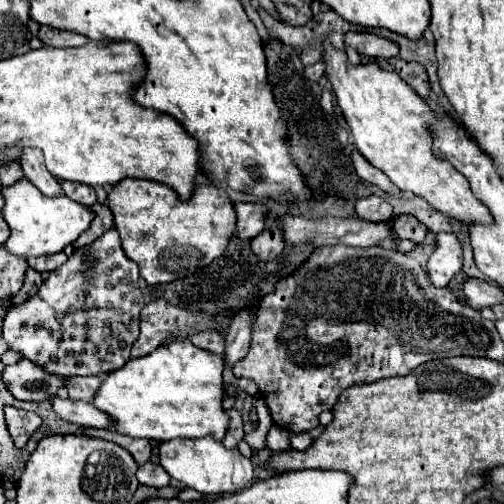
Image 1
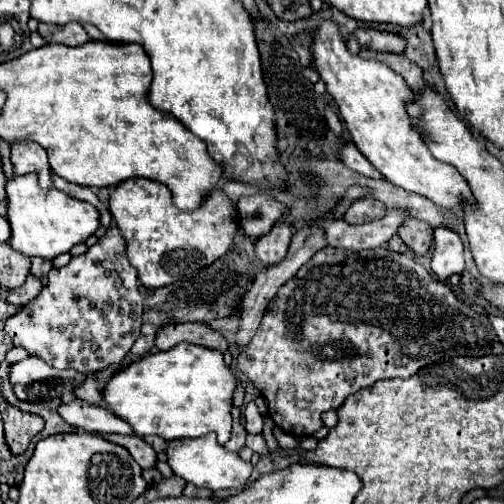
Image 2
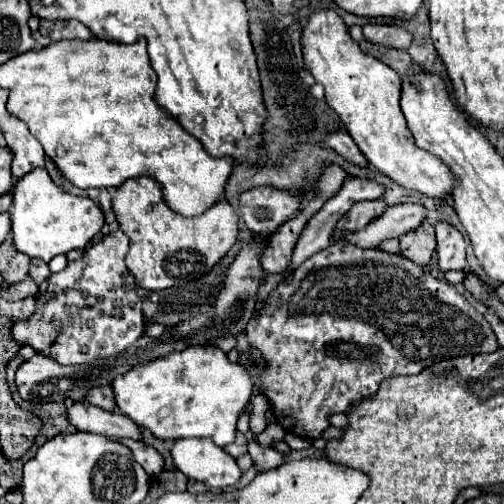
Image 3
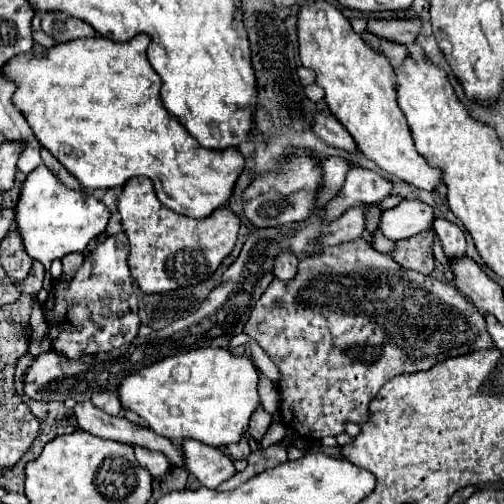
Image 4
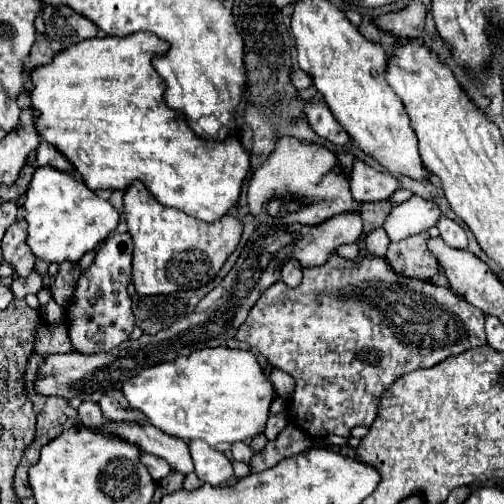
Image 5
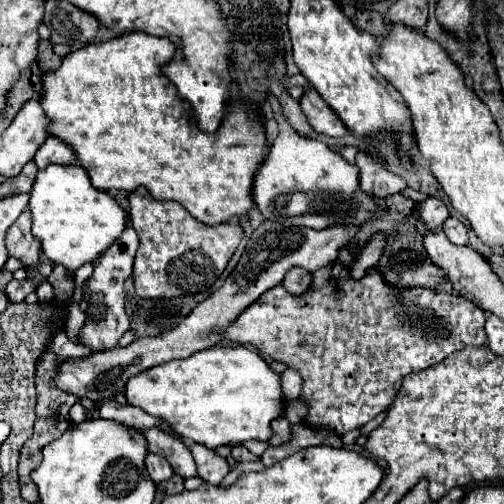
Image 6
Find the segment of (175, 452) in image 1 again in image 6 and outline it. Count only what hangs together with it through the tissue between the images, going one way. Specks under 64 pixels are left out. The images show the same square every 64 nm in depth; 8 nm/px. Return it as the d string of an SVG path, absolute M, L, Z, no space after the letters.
M194 444L192 456L198 466L198 476L208 484L214 484L214 486L220 484L222 478L230 472L228 462L222 456L218 456L214 450L206 448L204 444Z

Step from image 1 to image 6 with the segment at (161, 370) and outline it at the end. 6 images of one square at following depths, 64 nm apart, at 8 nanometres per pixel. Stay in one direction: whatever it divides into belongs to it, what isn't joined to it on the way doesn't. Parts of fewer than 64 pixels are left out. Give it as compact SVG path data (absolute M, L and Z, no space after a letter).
M216 346L204 352L194 352L190 358L184 360L172 360L168 364L148 368L128 380L126 400L156 418L164 418L186 440L200 442L208 448L218 448L224 444L242 444L246 440L268 440L274 434L272 420L282 418L286 412L280 374L272 372L270 364L260 354L246 346Z

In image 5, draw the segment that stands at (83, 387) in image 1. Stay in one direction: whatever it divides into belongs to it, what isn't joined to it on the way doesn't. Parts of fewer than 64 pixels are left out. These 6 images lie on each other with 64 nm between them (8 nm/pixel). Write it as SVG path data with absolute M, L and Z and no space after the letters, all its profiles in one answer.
M104 396L100 402L100 410L104 414L104 418L114 420L114 422L146 422L146 416L142 412L134 412L132 408L122 408L114 398Z

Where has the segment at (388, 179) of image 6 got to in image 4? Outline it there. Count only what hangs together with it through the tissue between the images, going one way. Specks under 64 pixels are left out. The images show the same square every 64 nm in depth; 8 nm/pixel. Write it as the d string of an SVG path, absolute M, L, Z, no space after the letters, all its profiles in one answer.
M352 166L348 172L348 178L340 190L340 196L332 198L324 212L320 212L320 220L336 220L340 212L346 212L352 206L364 206L364 204L378 204L392 192L392 182L382 178L380 174Z

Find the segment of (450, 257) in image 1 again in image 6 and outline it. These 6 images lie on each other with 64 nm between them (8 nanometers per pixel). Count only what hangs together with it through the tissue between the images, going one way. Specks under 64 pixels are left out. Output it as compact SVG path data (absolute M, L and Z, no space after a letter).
M448 218L444 222L444 232L452 244L468 244L468 228L458 218Z

